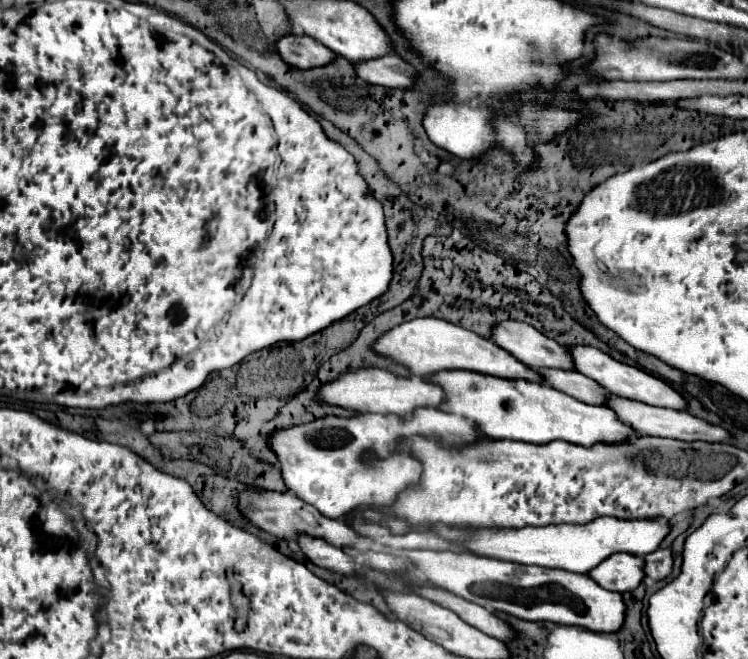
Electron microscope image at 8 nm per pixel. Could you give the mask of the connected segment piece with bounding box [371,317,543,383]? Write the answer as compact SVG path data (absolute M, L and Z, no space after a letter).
M435 317L405 321L385 331L371 345L371 349L377 355L403 365L415 377L425 377L443 369L467 369L467 371L479 371L485 375L499 375L503 379L531 379L533 383L543 383L541 375L537 375L535 369L529 369L525 363L511 359L507 351L503 351L501 347L495 347L495 343L491 343L489 339Z

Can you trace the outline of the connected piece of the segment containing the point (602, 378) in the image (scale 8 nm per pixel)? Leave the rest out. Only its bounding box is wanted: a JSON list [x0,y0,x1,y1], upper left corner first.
[567,345,687,409]

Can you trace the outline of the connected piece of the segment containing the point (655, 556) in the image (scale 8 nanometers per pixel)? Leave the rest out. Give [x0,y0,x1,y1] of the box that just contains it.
[645,549,673,579]

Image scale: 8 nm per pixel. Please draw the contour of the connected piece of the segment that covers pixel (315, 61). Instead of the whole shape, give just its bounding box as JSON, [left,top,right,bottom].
[277,35,337,69]

